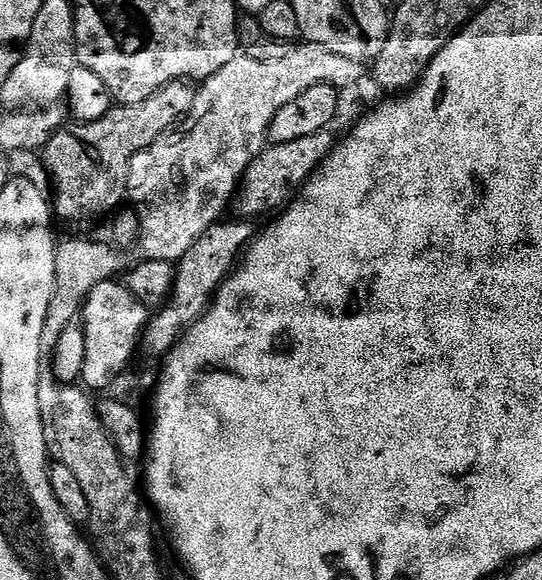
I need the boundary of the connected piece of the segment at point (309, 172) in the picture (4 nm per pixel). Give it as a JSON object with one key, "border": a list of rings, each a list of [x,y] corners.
{"border":[[[331,129],[319,130],[314,132],[314,136],[302,136],[302,140],[277,142],[264,149],[248,165],[240,180],[238,197],[234,202],[234,210],[236,206],[237,212],[240,213],[237,215],[244,220],[256,220],[259,214],[271,215],[287,206],[332,153],[332,133]]]}

